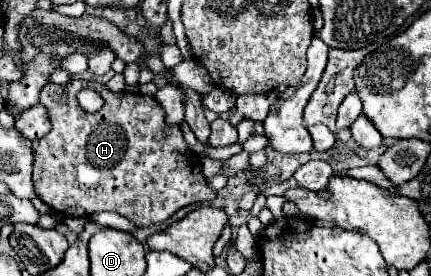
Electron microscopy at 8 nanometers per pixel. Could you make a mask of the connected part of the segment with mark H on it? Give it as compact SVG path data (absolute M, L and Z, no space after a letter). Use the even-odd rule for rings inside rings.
M68 81L66 85L44 85L40 103L48 109L52 129L42 139L32 141L32 181L36 195L56 213L62 213L66 217L88 217L96 211L116 211L122 217L130 219L136 227L140 227L162 223L172 213L190 203L212 201L216 197L216 191L202 175L200 157L190 151L178 125L166 125L166 113L164 109L160 109L160 103L154 97L130 91L112 93L96 81ZM80 89L94 89L96 93L100 93L104 107L96 113L84 111L76 101Z

